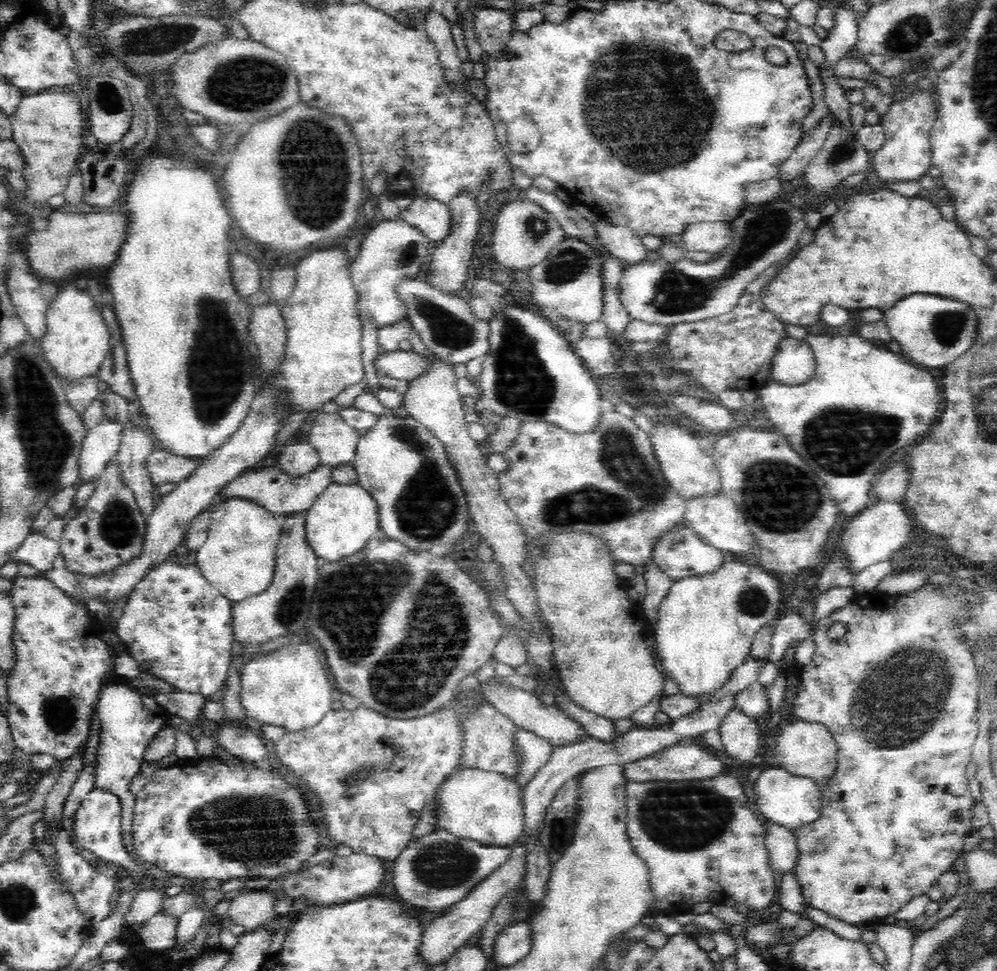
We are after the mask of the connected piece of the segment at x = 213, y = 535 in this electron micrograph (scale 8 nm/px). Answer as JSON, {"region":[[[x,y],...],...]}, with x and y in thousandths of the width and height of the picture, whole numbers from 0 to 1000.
{"region":[[[248,514],[215,520],[212,532],[209,554],[201,562],[197,580],[207,597],[233,621],[265,612],[275,597],[283,533]]]}

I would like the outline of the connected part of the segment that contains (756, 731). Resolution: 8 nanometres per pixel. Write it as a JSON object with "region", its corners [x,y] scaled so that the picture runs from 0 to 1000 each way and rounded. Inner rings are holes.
{"region":[[[735,730],[722,748],[725,771],[742,785],[760,783],[762,780],[762,748],[758,740]]]}

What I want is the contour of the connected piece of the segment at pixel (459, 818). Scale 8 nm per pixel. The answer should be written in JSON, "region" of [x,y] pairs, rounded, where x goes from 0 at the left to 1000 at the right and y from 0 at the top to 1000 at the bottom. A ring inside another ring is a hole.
{"region":[[[461,790],[455,795],[452,795],[440,807],[431,825],[436,830],[434,832],[436,834],[436,857],[444,855],[455,861],[455,863],[476,865],[485,871],[498,871],[501,873],[513,873],[516,866],[526,857],[525,814],[514,800],[497,794],[489,794],[483,791]]]}

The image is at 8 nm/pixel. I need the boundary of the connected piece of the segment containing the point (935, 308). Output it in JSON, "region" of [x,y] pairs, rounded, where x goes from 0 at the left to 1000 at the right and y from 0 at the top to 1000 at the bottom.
{"region":[[[915,303],[901,315],[886,322],[897,350],[903,352],[913,373],[933,379],[948,379],[962,367],[971,363],[983,340],[983,329],[975,314],[949,305],[927,305]]]}

